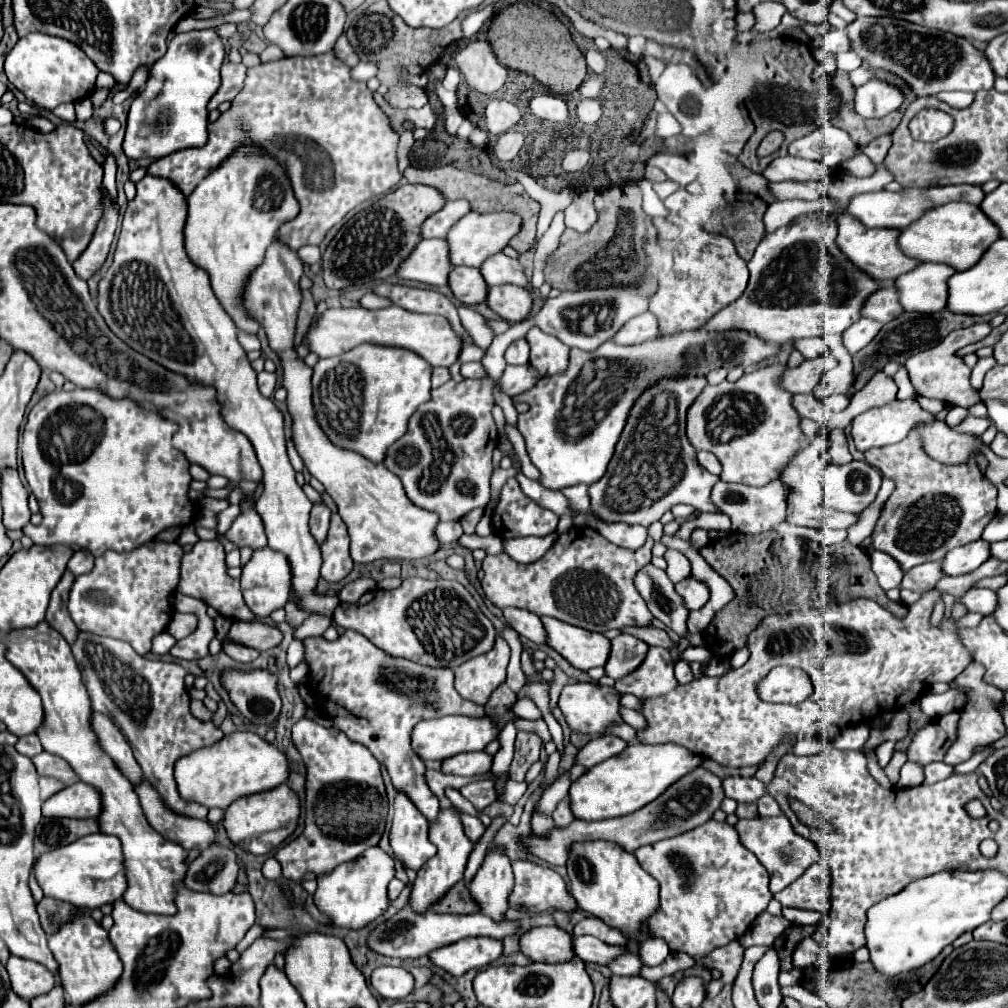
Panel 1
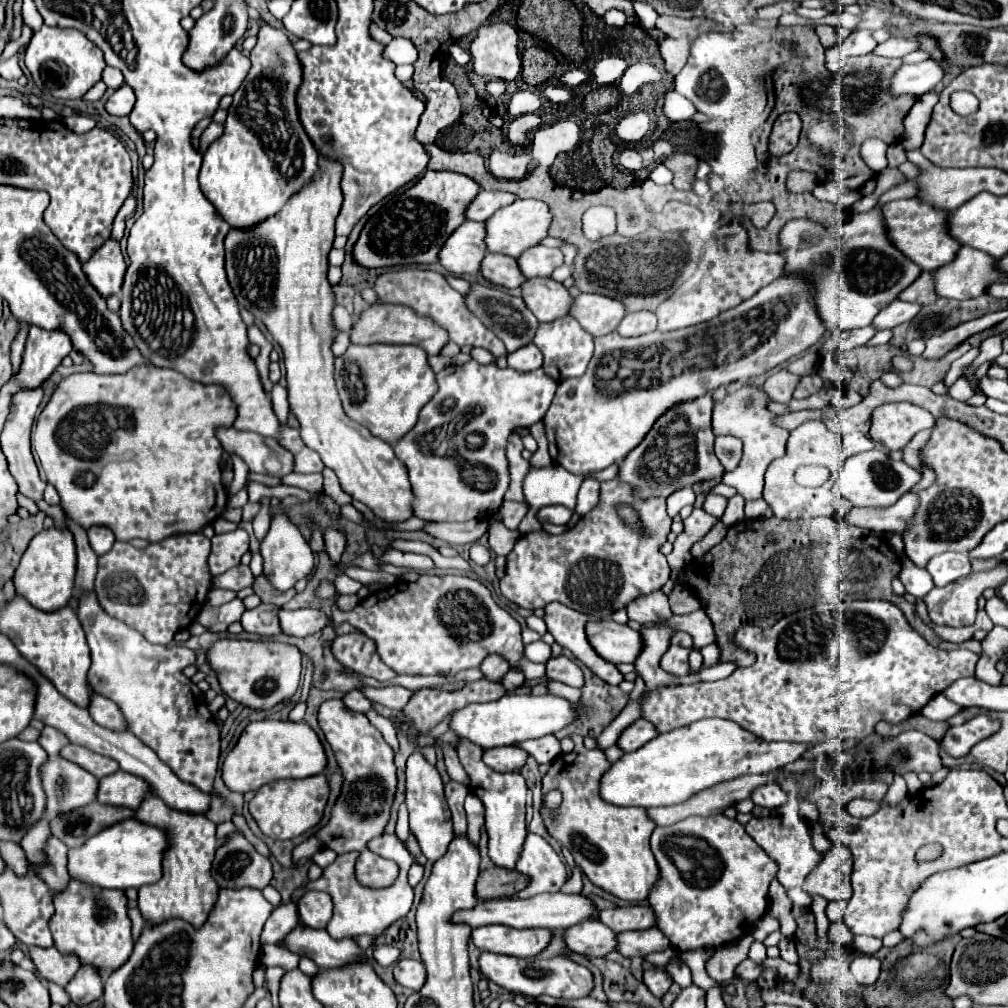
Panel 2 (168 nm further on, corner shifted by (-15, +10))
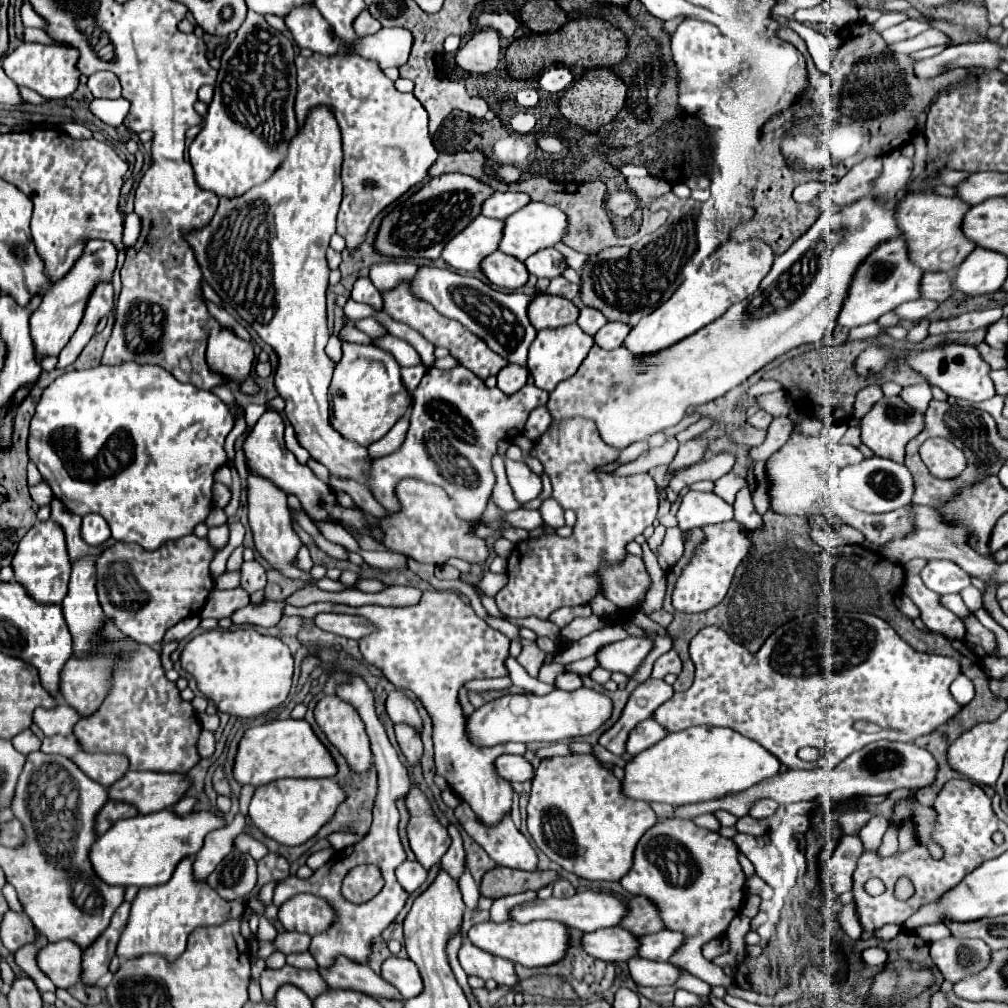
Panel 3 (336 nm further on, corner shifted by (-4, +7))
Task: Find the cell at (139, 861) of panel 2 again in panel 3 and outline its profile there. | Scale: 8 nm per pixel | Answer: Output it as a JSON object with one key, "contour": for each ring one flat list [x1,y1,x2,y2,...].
{"contour":[[163,809,157,813,117,821,109,833,97,839,89,857,97,875,109,885,161,885,171,879,181,859,195,855,203,847,203,839,209,831,221,827,225,827,225,819,211,811,191,811,187,815,177,815,171,809]]}

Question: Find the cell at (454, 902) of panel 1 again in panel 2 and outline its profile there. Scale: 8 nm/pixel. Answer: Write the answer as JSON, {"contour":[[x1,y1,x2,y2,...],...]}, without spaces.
{"contour":[[490,868,482,870,476,882,476,898,478,900,494,900,494,898,512,898,528,884,526,876,516,870]]}

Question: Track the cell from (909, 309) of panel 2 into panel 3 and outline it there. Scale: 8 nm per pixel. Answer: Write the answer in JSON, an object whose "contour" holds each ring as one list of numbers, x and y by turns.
{"contour":[[919,299,919,301,911,301,911,303,905,303,905,305,899,305,895,309,895,313,901,317,901,319,909,319,909,321,919,321,923,317,927,317,931,311,935,311,939,307,937,301,931,301,931,299]]}

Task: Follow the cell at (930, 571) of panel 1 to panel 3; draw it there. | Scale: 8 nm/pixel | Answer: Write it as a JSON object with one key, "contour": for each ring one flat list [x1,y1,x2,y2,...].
{"contour":[[929,561,921,571,921,579,937,595,959,593,971,585,971,577,953,561]]}

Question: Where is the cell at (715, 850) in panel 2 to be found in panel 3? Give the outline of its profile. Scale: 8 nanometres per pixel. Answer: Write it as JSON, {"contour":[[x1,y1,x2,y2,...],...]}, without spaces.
{"contour":[[667,819,645,831,635,849,633,867,621,877,625,891,653,897,661,905,661,919,667,929,685,933,685,945,669,961,707,981,711,987,733,985,733,979,723,975,721,967,701,955,701,947,721,937,743,905,745,873,737,861,737,853,737,845,715,831,701,829,689,819]]}

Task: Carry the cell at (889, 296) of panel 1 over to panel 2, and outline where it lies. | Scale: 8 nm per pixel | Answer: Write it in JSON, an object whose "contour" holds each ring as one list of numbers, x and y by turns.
{"contour":[[922,272,908,288,904,288,904,292,900,292,898,296,904,302,914,302,914,304,932,304,938,296,932,288,932,274,930,272]]}

